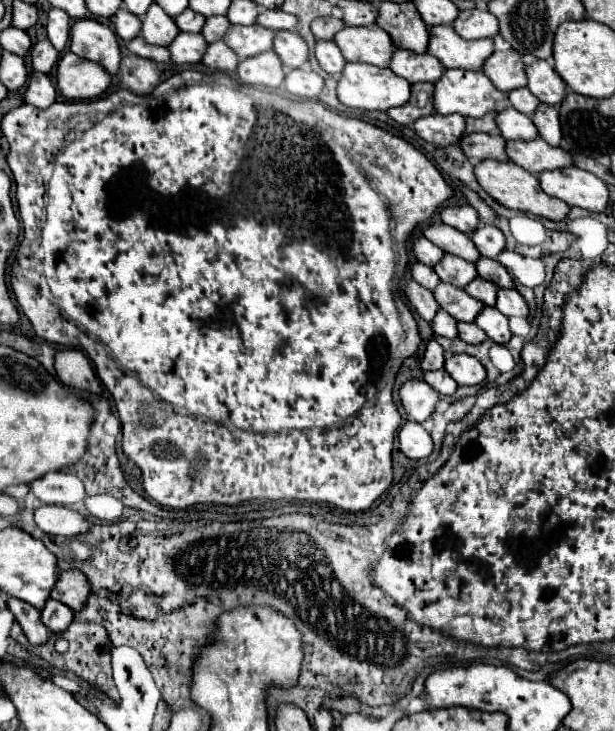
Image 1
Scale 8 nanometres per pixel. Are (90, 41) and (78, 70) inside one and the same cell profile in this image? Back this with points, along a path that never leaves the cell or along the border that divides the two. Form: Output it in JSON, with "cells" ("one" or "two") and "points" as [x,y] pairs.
{"cells":"two","points":[[68,51],[74,53],[75,56],[82,57],[83,60],[93,61],[103,68],[105,72],[113,76]]}

